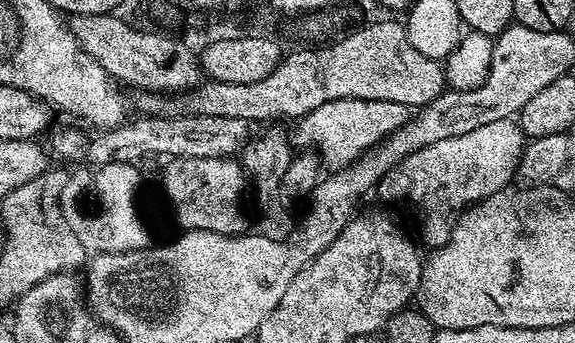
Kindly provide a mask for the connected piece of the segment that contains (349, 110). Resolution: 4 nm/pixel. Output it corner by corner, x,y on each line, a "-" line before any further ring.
328,101
320,105
320,109
312,109
312,113
297,120
295,127
298,128
294,131
294,139
292,135
292,143
298,149
313,148
323,164
331,163
331,168
341,169
353,165
367,151
387,139
393,131
401,129
410,118
411,108
396,101

